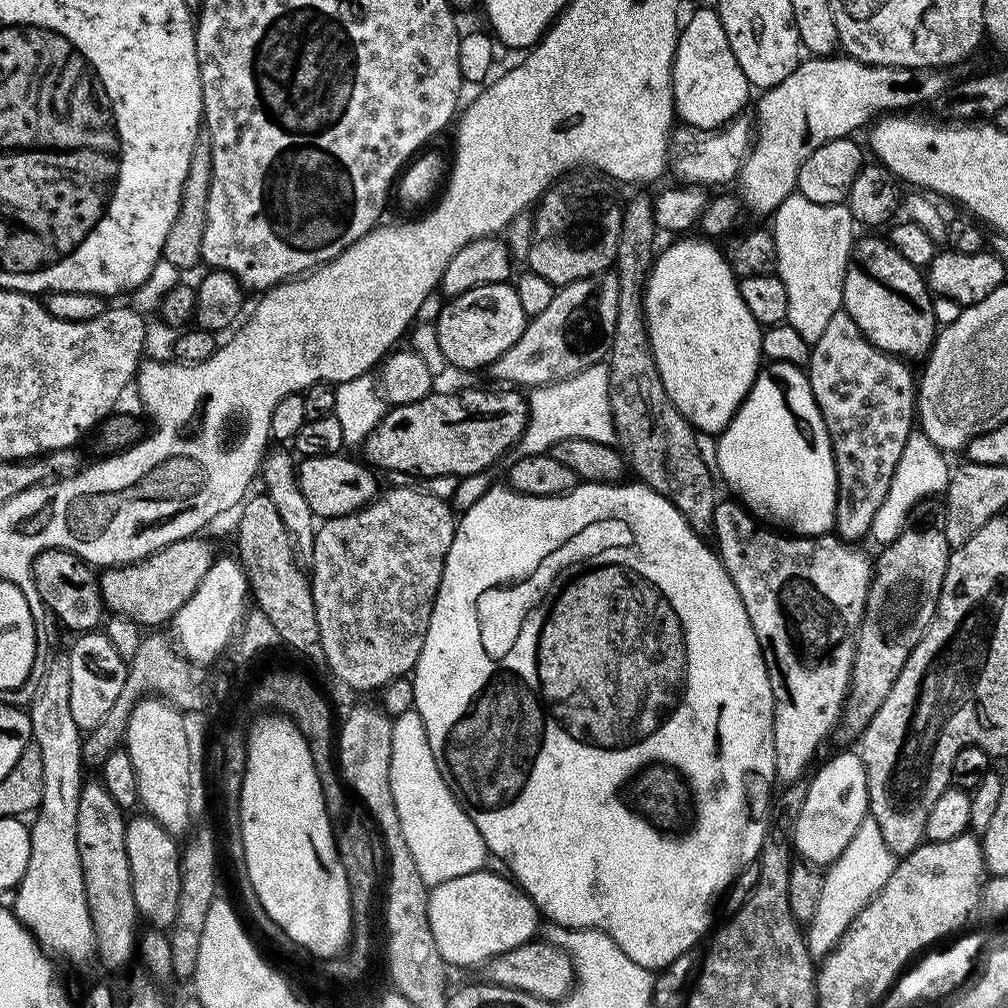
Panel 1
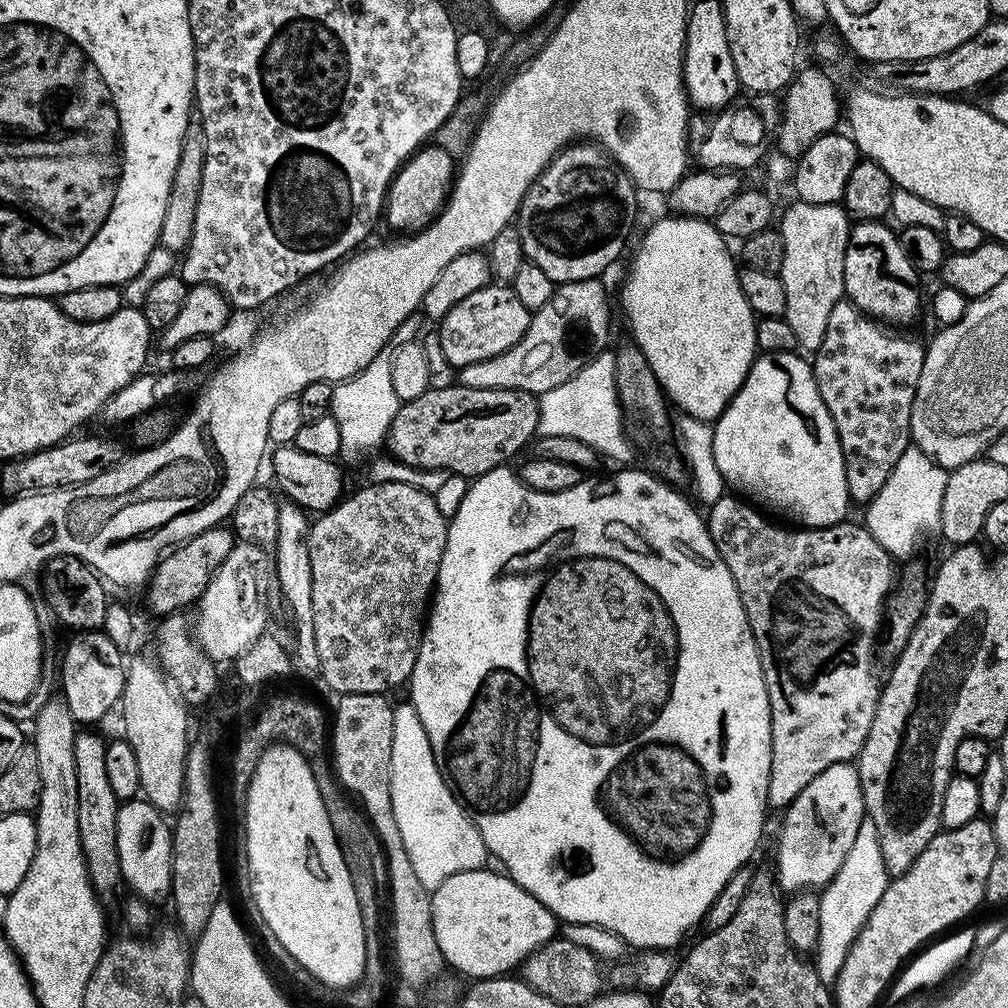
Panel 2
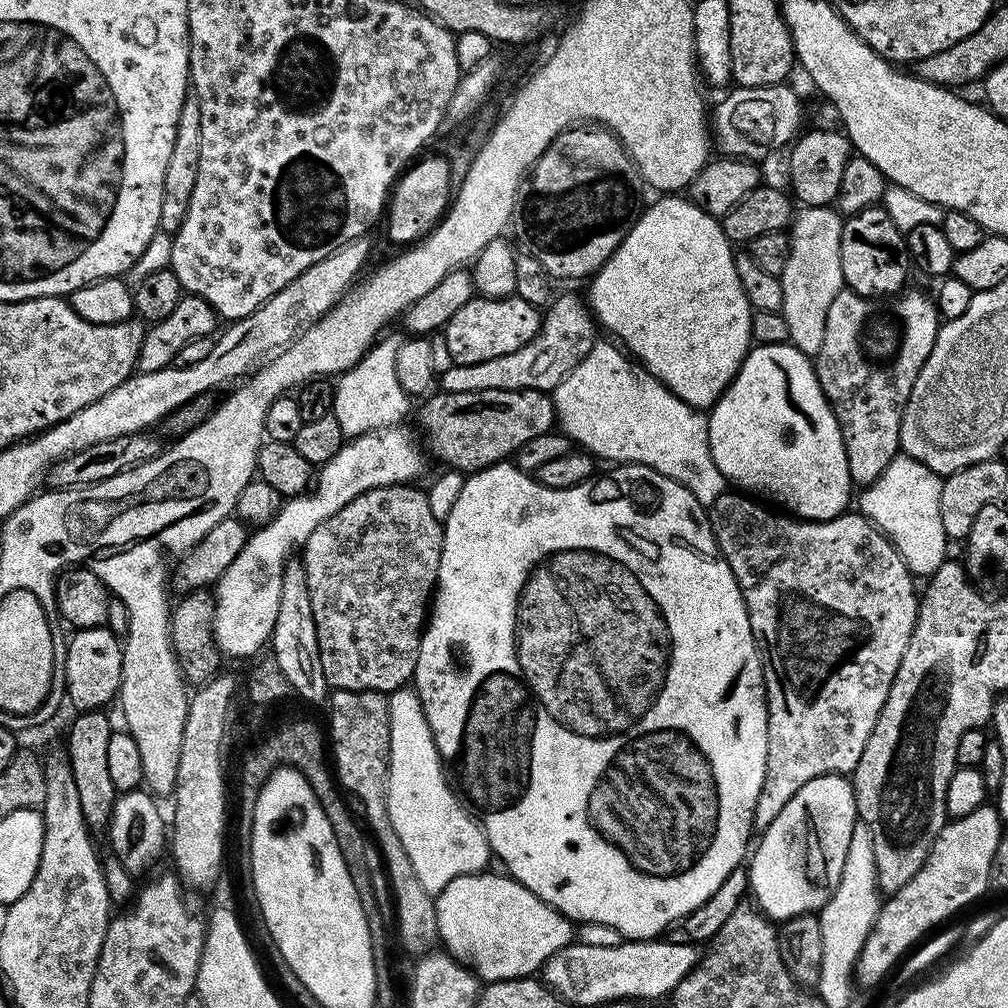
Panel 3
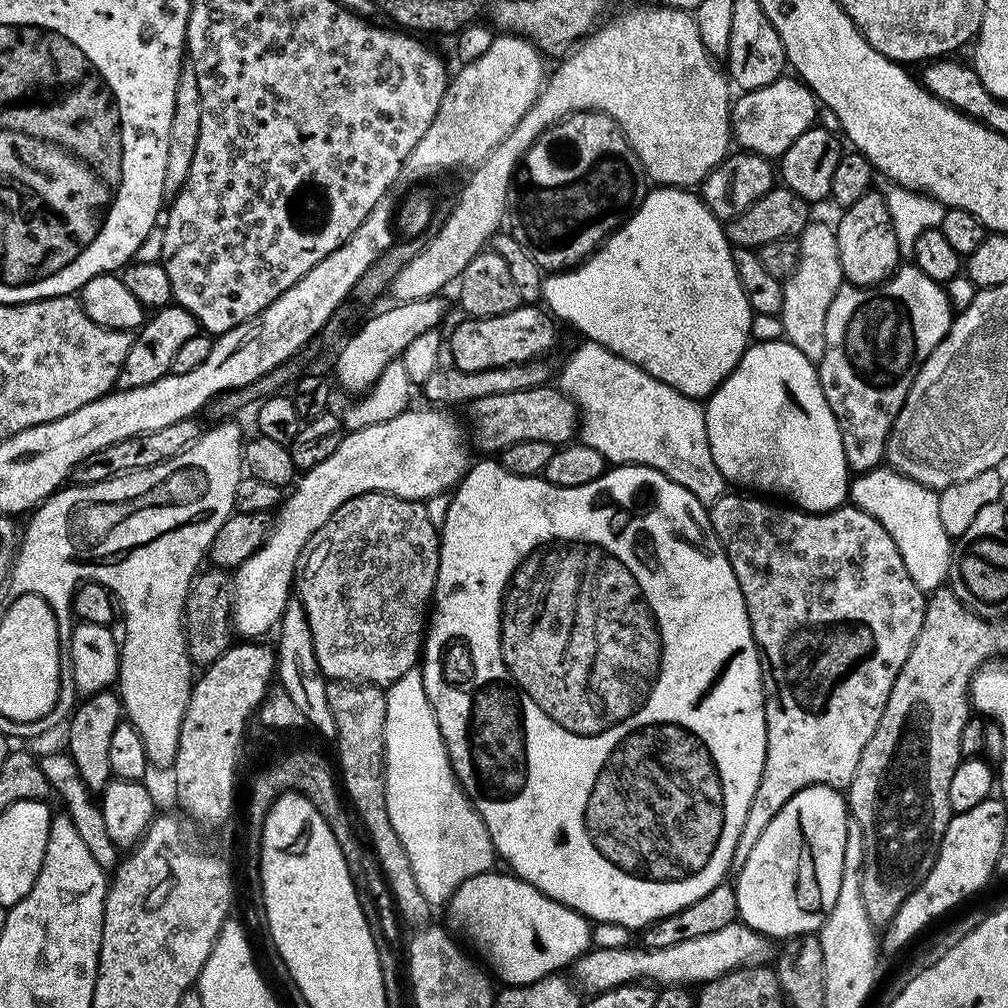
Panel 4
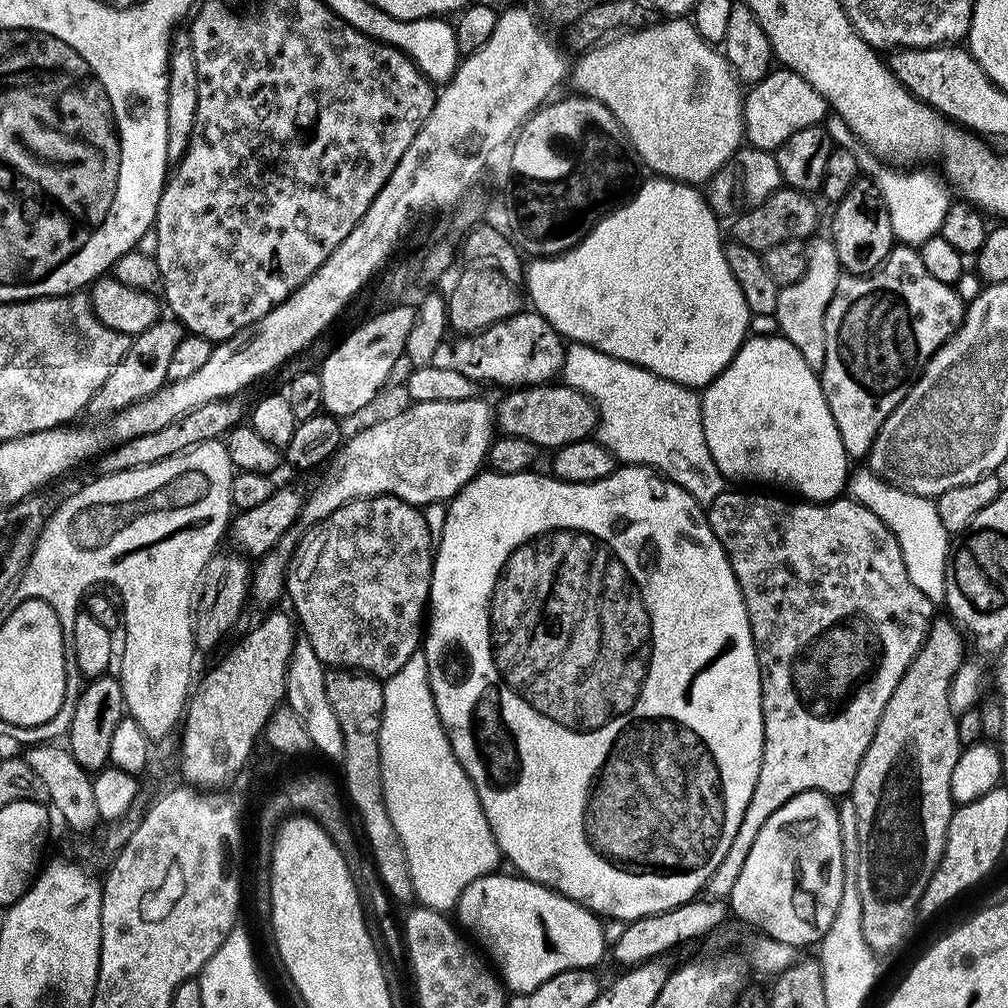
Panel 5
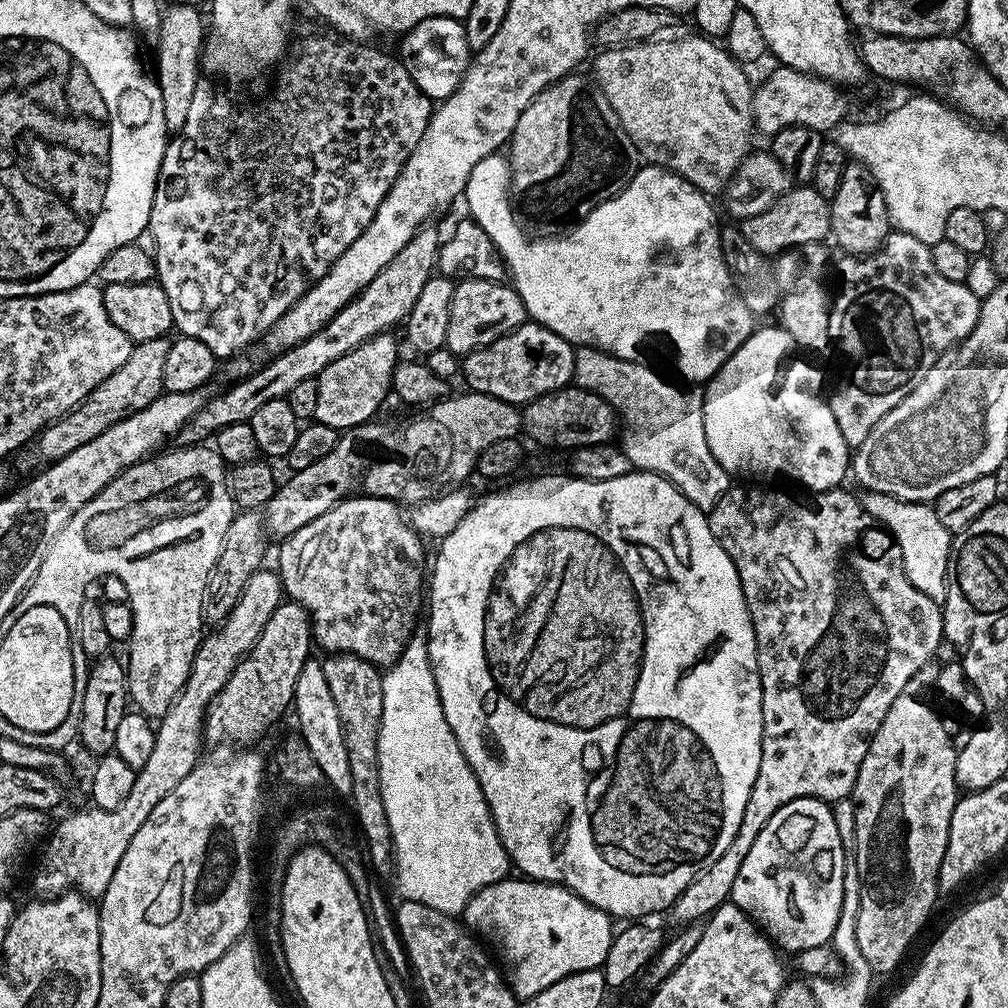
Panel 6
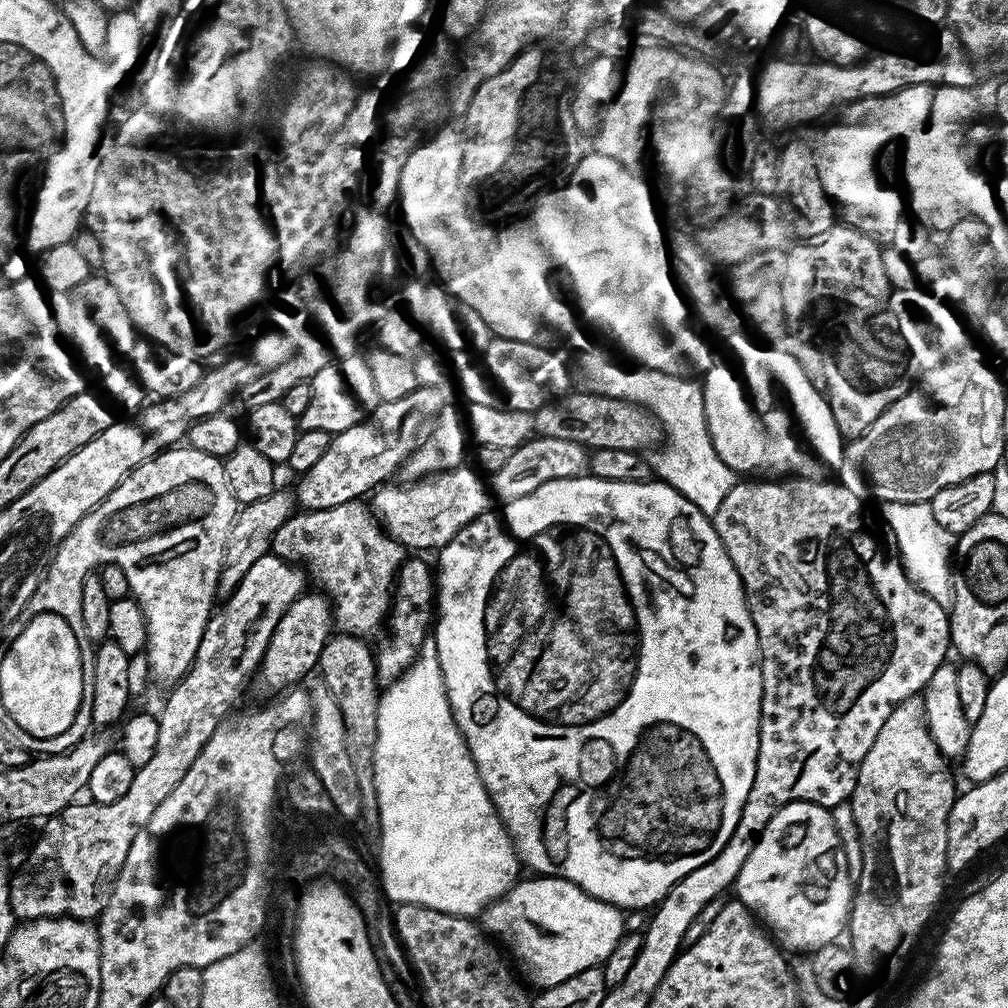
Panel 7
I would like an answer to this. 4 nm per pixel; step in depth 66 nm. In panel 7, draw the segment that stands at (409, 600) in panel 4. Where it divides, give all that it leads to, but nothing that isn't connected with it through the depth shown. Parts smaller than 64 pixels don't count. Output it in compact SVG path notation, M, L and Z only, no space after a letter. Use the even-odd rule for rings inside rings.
M363 499L351 500L342 506L317 512L304 510L299 514L291 515L279 526L272 538L271 551L289 562L299 561L299 556L304 559L303 567L311 583L313 580L320 587L317 589L327 596L329 604L332 605L332 622L337 633L368 638L379 624L381 627L385 623L390 611L396 576L406 559L404 545L384 531L381 521Z

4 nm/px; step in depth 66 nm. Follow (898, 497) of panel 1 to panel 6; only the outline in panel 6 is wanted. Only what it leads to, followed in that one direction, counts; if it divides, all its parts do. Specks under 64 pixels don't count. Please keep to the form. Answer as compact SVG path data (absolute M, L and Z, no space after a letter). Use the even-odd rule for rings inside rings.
M865 491L859 497L861 506L891 532L902 550L902 562L912 585L931 600L943 602L948 593L948 551L952 549L952 536L938 522L935 507L927 503L911 504L881 492Z

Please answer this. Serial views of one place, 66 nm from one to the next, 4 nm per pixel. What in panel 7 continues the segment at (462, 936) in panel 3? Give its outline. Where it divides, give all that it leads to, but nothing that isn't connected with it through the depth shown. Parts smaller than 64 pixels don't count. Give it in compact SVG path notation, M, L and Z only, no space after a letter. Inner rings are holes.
M536 874L531 878L533 880L521 879L513 884L505 896L498 897L478 917L489 937L495 938L505 949L508 947L512 951L511 959L520 963L525 976L523 979L529 985L532 983L533 989L543 990L558 986L558 982L566 982L566 978L574 978L574 974L582 970L603 965L604 960L610 958L610 950L614 950L614 946L618 946L618 942L626 934L625 913L613 904L586 894L577 884L563 880L560 876Z

